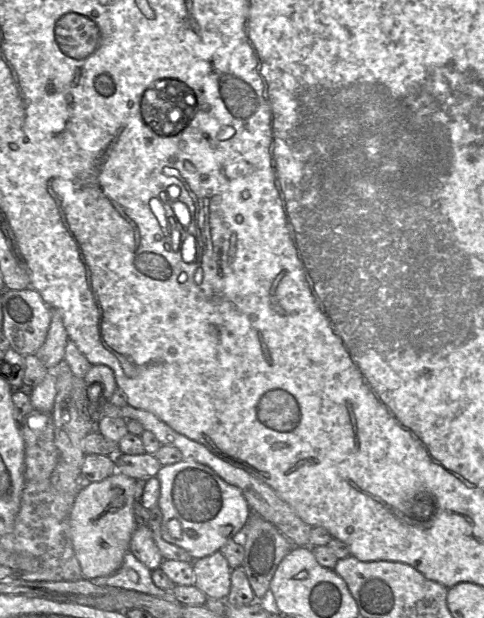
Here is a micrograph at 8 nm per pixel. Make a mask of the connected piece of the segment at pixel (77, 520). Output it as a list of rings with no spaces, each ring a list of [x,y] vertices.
[[[115,471],[103,481],[82,483],[70,514],[70,534],[83,577],[88,580],[109,576],[122,565],[137,527],[134,516],[136,479]]]

